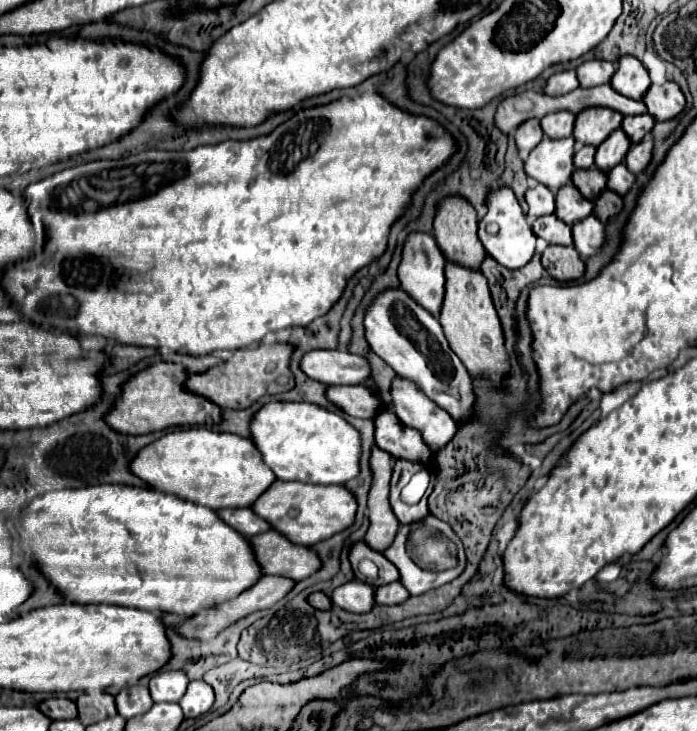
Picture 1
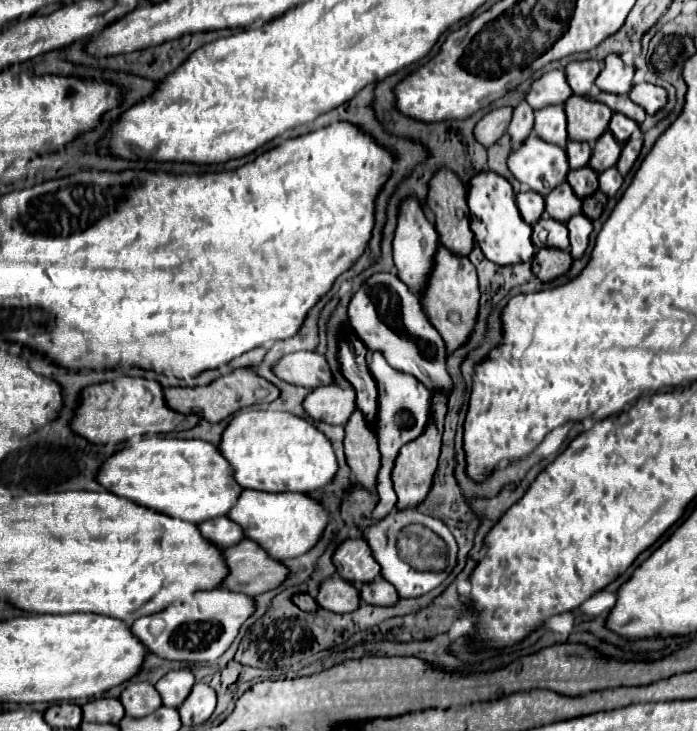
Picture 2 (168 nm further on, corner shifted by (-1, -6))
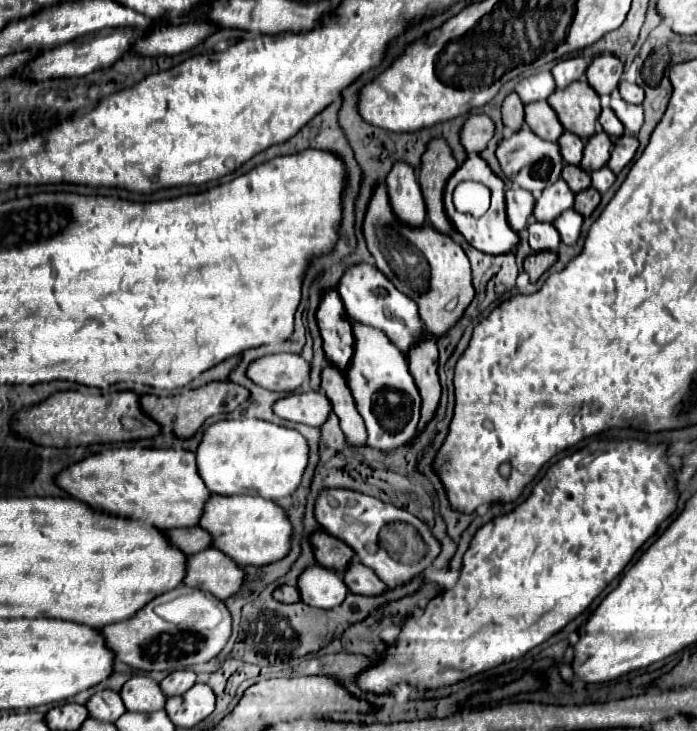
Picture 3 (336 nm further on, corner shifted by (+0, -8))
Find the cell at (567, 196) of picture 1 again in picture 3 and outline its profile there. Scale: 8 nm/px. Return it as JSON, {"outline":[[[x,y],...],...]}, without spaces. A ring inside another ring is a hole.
{"outline":[[[559,180],[551,184],[547,190],[543,190],[541,198],[535,202],[533,216],[537,222],[553,222],[559,214],[573,208],[573,200],[575,194],[569,190],[569,186],[563,180]]]}

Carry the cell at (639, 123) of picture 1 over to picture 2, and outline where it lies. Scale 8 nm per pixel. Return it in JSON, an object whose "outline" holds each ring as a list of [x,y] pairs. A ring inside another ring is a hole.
{"outline":[[[614,114],[612,120],[610,120],[610,130],[612,130],[612,134],[616,136],[616,140],[620,140],[622,144],[626,144],[626,140],[628,140],[636,130],[640,130],[640,126],[638,126],[634,120],[630,120],[628,116],[624,116],[624,114]]]}

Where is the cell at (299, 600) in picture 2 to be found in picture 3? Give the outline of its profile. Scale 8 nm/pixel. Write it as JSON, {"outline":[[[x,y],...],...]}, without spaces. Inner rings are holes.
{"outline":[[[283,584],[283,586],[275,588],[273,596],[275,596],[275,600],[285,602],[285,604],[293,604],[293,602],[299,602],[299,600],[301,600],[301,598],[299,598],[297,588],[295,588],[295,586],[287,586],[287,584]]]}

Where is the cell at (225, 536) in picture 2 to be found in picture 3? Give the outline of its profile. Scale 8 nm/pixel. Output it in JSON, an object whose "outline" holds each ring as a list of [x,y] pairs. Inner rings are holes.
{"outline":[[[191,526],[191,528],[177,528],[177,530],[163,530],[163,534],[169,538],[169,542],[183,550],[183,554],[197,554],[199,550],[209,548],[211,538],[209,534],[199,528],[199,526]]]}

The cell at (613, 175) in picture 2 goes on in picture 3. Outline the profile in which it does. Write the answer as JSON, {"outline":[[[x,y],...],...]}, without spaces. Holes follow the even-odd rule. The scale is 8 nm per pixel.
{"outline":[[[603,166],[603,168],[595,170],[595,172],[591,172],[591,186],[593,186],[595,190],[599,190],[601,194],[607,192],[613,182],[615,182],[615,174],[613,174],[607,166]]]}

